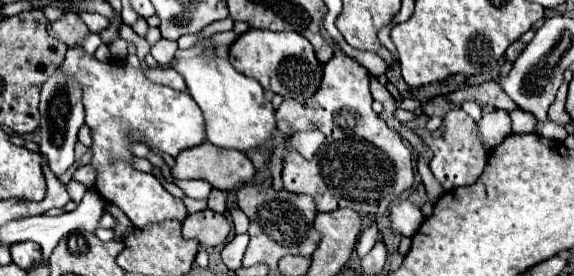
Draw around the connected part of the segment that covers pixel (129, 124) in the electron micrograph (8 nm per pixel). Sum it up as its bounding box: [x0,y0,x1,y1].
[60,48,206,228]

